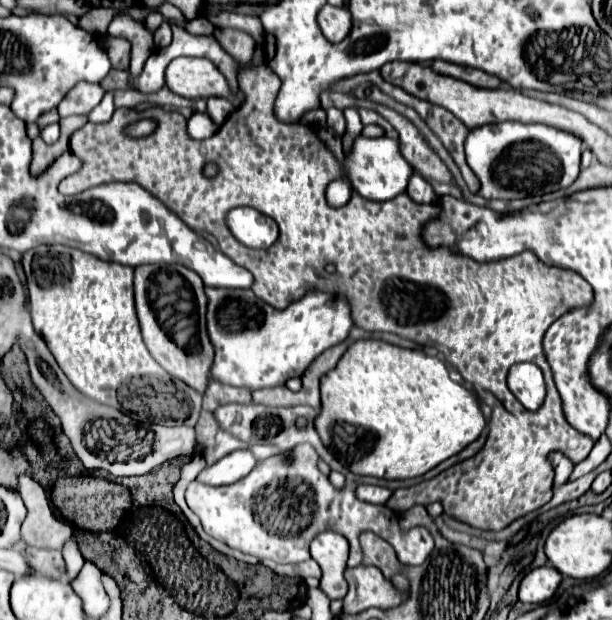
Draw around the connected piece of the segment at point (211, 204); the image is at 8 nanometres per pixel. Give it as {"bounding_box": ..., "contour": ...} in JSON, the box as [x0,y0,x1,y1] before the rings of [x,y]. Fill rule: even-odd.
{"bounding_box":[60,66,594,532],"contour":[[[256,66],[242,70],[238,82],[244,94],[242,106],[236,108],[220,126],[218,136],[206,140],[190,138],[186,132],[186,118],[180,112],[166,112],[160,106],[150,106],[141,112],[130,108],[116,109],[108,124],[86,124],[84,128],[76,130],[70,138],[70,150],[82,160],[82,168],[60,182],[60,192],[80,194],[106,182],[138,182],[158,200],[162,200],[170,210],[174,210],[192,230],[204,230],[212,234],[218,240],[222,254],[250,270],[254,276],[254,294],[270,306],[286,308],[294,300],[300,300],[304,294],[320,290],[350,302],[354,326],[362,330],[392,332],[420,346],[436,346],[436,350],[444,354],[444,358],[454,368],[458,368],[462,378],[472,384],[476,396],[492,406],[488,438],[482,450],[472,458],[454,464],[432,480],[424,480],[410,488],[398,488],[386,502],[386,506],[394,512],[406,512],[414,504],[426,506],[430,502],[442,502],[444,514],[472,528],[498,532],[510,526],[516,518],[544,506],[552,498],[554,482],[552,464],[546,460],[548,452],[560,450],[572,462],[582,462],[590,454],[594,442],[588,436],[582,436],[578,430],[570,428],[562,416],[560,396],[554,388],[552,372],[542,352],[542,336],[558,316],[568,312],[568,308],[588,306],[592,302],[592,286],[570,268],[544,264],[532,250],[524,250],[494,262],[476,262],[468,256],[458,256],[450,248],[426,248],[428,244],[422,238],[422,228],[426,222],[440,214],[440,206],[416,204],[406,194],[398,194],[392,200],[374,202],[352,190],[350,202],[334,210],[326,204],[324,192],[330,180],[344,176],[340,162],[326,146],[326,142],[318,138],[314,128],[300,122],[284,124],[274,118],[274,100],[280,88],[280,78],[268,66]],[[141,119],[156,120],[158,128],[154,134],[128,144],[124,126]],[[206,164],[218,166],[218,174],[214,178],[204,176]],[[238,206],[256,208],[278,222],[280,236],[270,248],[254,250],[240,246],[240,242],[234,240],[226,226],[226,214]],[[516,362],[534,362],[544,374],[548,394],[538,414],[526,410],[506,386],[506,374]]]}

